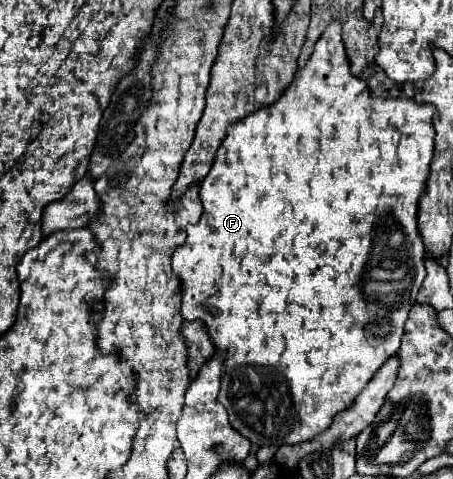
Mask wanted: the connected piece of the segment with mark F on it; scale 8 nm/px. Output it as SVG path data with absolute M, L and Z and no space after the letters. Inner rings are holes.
M332 20L328 24L328 28L324 30L324 34L320 36L320 40L316 42L314 46L314 52L312 56L308 58L308 62L296 70L296 76L288 88L288 92L284 92L284 96L280 96L280 100L276 100L276 104L270 104L268 108L260 108L256 112L252 112L250 116L246 116L242 122L238 120L236 124L232 124L228 128L228 134L222 142L222 146L218 148L216 152L216 160L208 172L208 176L200 182L200 198L202 198L202 206L204 206L204 212L202 212L202 218L198 224L192 224L186 228L188 236L186 236L186 242L174 250L172 254L172 268L174 272L178 274L178 278L182 280L182 316L184 320L196 320L196 318L202 318L208 326L208 332L210 332L210 338L216 346L216 350L222 350L226 348L226 354L228 358L232 356L234 364L232 368L236 370L236 390L232 390L232 394L220 394L220 402L224 404L224 408L228 410L228 418L230 418L230 424L236 432L240 432L242 436L246 436L252 444L300 444L304 440L310 440L312 436L316 436L318 432L326 430L334 418L334 414L342 412L344 408L348 408L354 398L360 394L360 390L370 382L370 378L374 376L374 372L392 356L398 352L400 348L400 340L402 340L402 332L404 332L404 322L408 318L408 312L412 308L412 304L416 304L416 294L422 286L422 280L426 276L426 268L424 268L424 262L422 262L422 256L424 256L424 242L420 242L420 232L418 232L418 200L422 196L422 192L426 190L426 178L428 178L428 172L430 172L430 162L432 162L432 156L434 156L434 130L432 130L432 114L434 114L434 108L432 104L416 104L412 98L372 98L370 96L370 88L364 80L356 78L350 70L350 62L348 62L348 56L346 56L346 48L344 48L344 42L342 42L342 36L340 36L340 30L342 30L342 22L340 20ZM378 310L382 314L382 310L386 310L386 316L378 320ZM240 366L262 366L262 378L260 378L260 390L256 390L256 386L248 386L246 384L246 376L240 374ZM290 396L292 396L292 406L294 406L294 414L296 414L296 424L292 424L290 428Z

